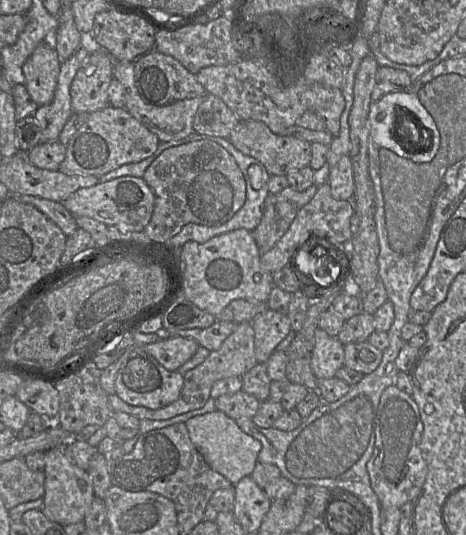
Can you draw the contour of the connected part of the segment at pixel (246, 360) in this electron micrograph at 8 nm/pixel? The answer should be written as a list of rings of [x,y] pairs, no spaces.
[[[241,322],[236,329],[224,340],[221,347],[211,351],[209,356],[198,366],[188,370],[184,375],[184,384],[177,400],[160,409],[148,409],[133,406],[123,401],[117,394],[109,395],[109,403],[113,412],[120,411],[137,417],[138,419],[166,420],[177,415],[203,407],[210,398],[213,384],[224,378],[242,377],[256,364],[254,330],[251,322]]]

